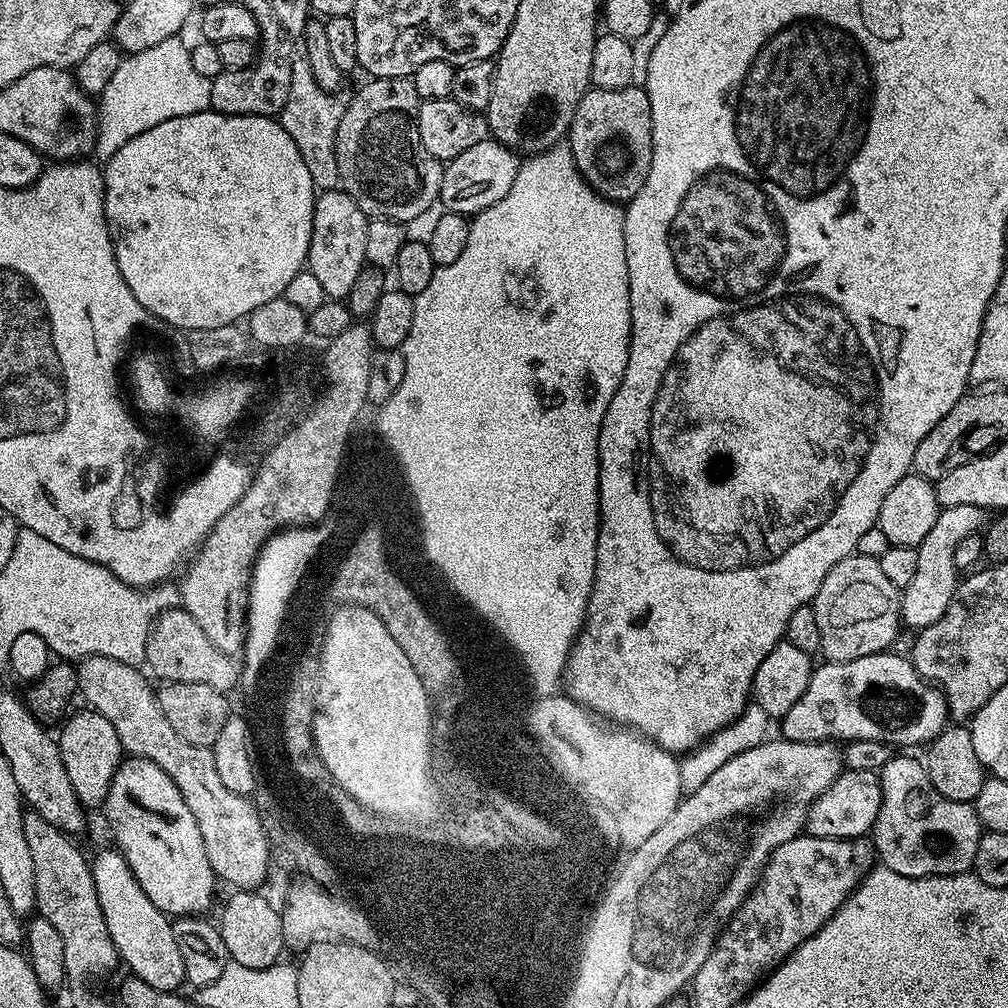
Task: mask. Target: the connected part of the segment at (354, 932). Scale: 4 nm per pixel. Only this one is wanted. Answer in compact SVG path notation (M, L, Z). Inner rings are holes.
M304 878L293 883L283 908L279 910L282 922L284 947L289 953L303 954L312 944L323 940L344 940L347 944L371 945L376 932L372 929L372 920L356 904L335 896L323 884Z

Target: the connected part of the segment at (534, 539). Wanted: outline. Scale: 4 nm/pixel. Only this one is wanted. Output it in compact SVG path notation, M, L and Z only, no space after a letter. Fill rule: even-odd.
M567 146L547 148L544 152L529 155L521 163L518 174L514 178L514 186L510 186L506 198L502 198L502 202L494 202L494 206L477 212L475 216L471 217L470 238L466 238L466 250L462 250L462 255L456 261L439 265L434 270L434 278L430 278L426 290L422 290L414 297L412 305L414 306L414 322L410 322L410 334L402 349L406 362L406 374L402 374L402 386L398 386L398 390L393 394L396 397L395 402L388 400L379 405L380 417L376 420L375 431L379 433L378 436L387 435L389 438L394 438L396 452L404 452L404 454L412 456L410 460L404 460L404 468L409 468L414 473L414 482L420 484L420 509L428 512L428 544L432 548L436 548L436 561L452 575L452 580L457 580L460 583L460 588L464 588L468 592L468 596L473 596L476 604L484 607L484 612L488 612L493 619L499 622L500 628L504 628L509 636L515 638L516 645L522 646L522 651L530 658L535 673L544 675L545 679L550 682L557 675L564 679L564 667L568 664L572 643L576 641L577 634L584 627L584 618L588 615L587 600L592 593L594 574L596 573L596 551L598 550L598 534L600 533L600 459L598 458L600 427L602 426L602 418L626 374L628 347L632 337L630 282L628 281L626 238L624 237L624 208L617 201L609 200L607 196L602 196L592 189L589 181L585 180L583 174L576 168L572 152Z

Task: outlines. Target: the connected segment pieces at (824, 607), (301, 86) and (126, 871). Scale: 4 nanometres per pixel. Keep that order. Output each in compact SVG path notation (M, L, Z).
M853 554L842 558L842 562L838 562L838 566L834 566L834 570L830 570L830 574L826 574L826 578L822 582L822 586L818 586L818 594L812 599L811 608L814 612L815 621L818 622L818 631L821 634L821 642L819 655L824 655L825 661L837 664L838 662L850 662L854 658L866 658L870 654L878 654L879 652L887 652L893 647L892 643L896 640L896 635L902 629L902 621L900 618L900 597L901 589L894 586L894 582L890 582L890 578L886 578L886 574L882 574L882 566L879 559L875 556L862 556Z
M297 50L292 59L290 74L290 98L286 98L286 106L278 117L280 125L294 138L294 146L298 146L298 154L302 154L302 162L306 162L306 170L310 170L312 187L317 190L335 189L340 184L338 174L338 158L336 157L336 135L338 122L342 122L345 101L339 95L323 92L314 82L314 74L310 70L310 62L303 51Z
M104 848L90 860L94 890L98 890L98 904L102 906L102 916L106 918L106 930L110 930L110 938L116 947L121 961L128 960L128 970L154 990L176 992L179 984L185 983L182 954L178 950L178 942L174 938L172 920L165 916L150 898L146 898L146 890L138 886L126 858L119 848Z

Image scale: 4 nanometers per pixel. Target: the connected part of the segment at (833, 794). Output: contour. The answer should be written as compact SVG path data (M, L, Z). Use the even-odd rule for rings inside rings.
M845 770L810 806L806 825L807 835L835 840L867 837L878 818L878 806L882 806L879 775L870 770Z

